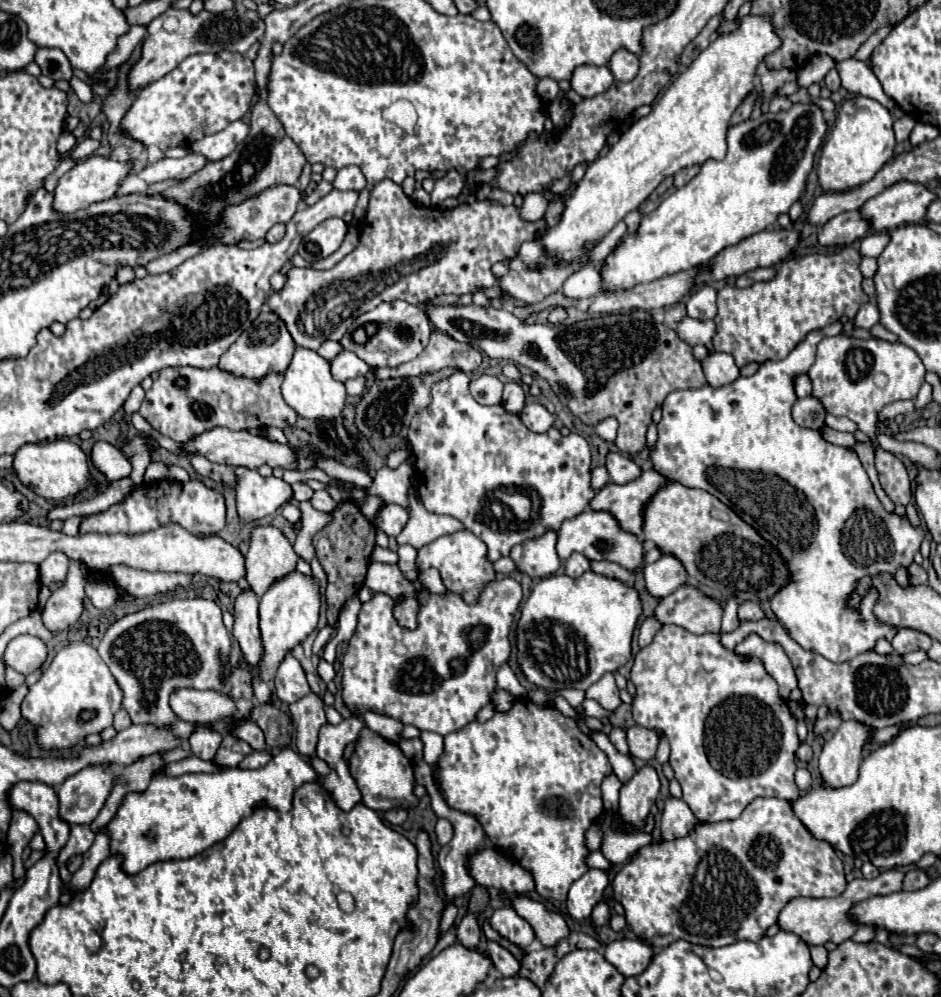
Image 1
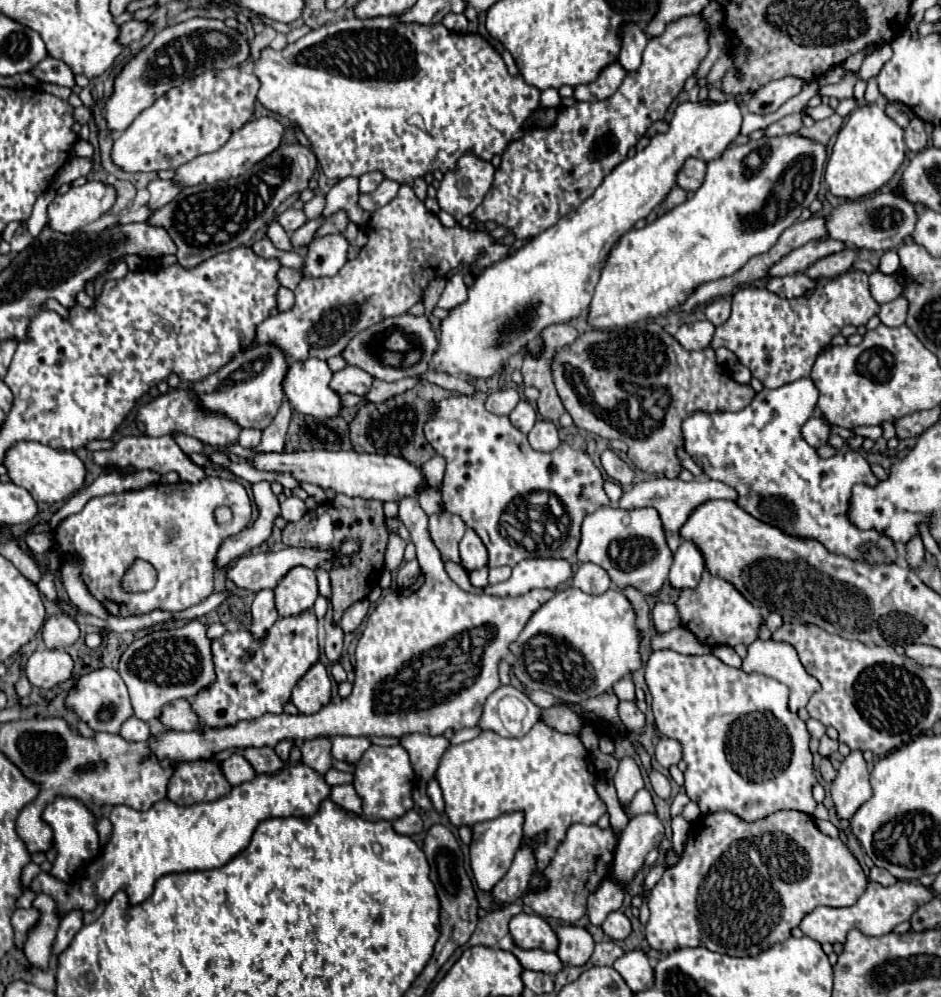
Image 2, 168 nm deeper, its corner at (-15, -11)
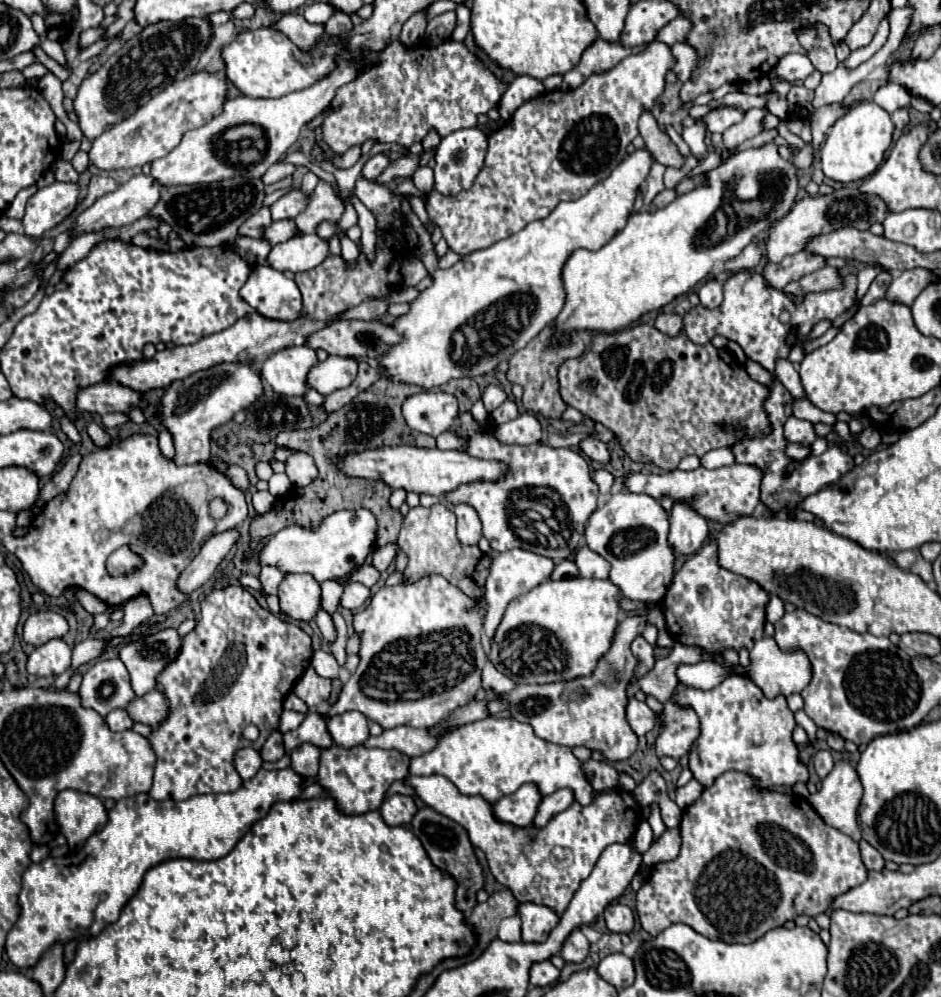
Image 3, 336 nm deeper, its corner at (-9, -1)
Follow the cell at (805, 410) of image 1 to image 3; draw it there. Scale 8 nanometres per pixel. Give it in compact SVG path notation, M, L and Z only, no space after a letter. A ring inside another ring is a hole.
M789 417L785 421L785 439L791 443L803 443L803 445L811 445L815 441L815 429L811 421L805 419L797 419L797 417Z

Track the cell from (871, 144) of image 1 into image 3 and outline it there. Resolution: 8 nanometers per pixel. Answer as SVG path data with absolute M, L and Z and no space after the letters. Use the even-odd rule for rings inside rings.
M861 101L849 107L845 115L839 117L835 125L827 131L827 139L821 149L821 167L825 177L839 183L851 183L871 175L881 165L887 149L891 147L893 129L895 127L889 113L881 109L875 101Z

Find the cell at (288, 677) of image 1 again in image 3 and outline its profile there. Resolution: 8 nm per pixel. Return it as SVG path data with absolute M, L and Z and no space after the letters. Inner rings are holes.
M307 667L305 673L299 677L299 681L293 687L293 693L307 703L309 711L315 711L319 703L329 699L331 693L331 681L317 675L313 667Z

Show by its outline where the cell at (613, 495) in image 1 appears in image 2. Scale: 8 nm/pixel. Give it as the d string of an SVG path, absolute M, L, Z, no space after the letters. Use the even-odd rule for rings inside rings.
M701 477L701 479L695 479L695 481L681 481L681 479L651 479L651 481L641 481L641 483L635 483L631 485L631 489L627 489L619 501L619 507L621 509L639 509L639 507L655 507L661 515L661 521L663 521L663 529L667 533L671 531L679 531L685 521L689 519L689 515L699 507L703 505L705 501L711 501L711 499L731 499L735 501L737 499L737 491L727 487L725 483L721 481L713 481L709 477Z

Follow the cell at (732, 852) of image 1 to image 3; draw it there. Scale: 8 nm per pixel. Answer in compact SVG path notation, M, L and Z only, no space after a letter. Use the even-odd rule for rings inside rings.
M729 771L683 811L681 853L677 859L657 863L637 891L637 917L641 927L657 937L673 923L685 923L693 931L725 943L753 943L797 915L817 917L829 903L867 879L859 857L859 845L835 827L829 827L815 809L797 795L757 791L749 775Z

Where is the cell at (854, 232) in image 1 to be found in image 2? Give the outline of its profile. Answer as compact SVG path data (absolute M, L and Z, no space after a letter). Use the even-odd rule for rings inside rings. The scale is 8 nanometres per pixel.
M849 247L847 251L841 251L839 255L829 255L819 259L817 263L813 263L805 275L813 277L813 279L835 279L841 273L847 273L853 265L853 259L857 255L857 249Z

